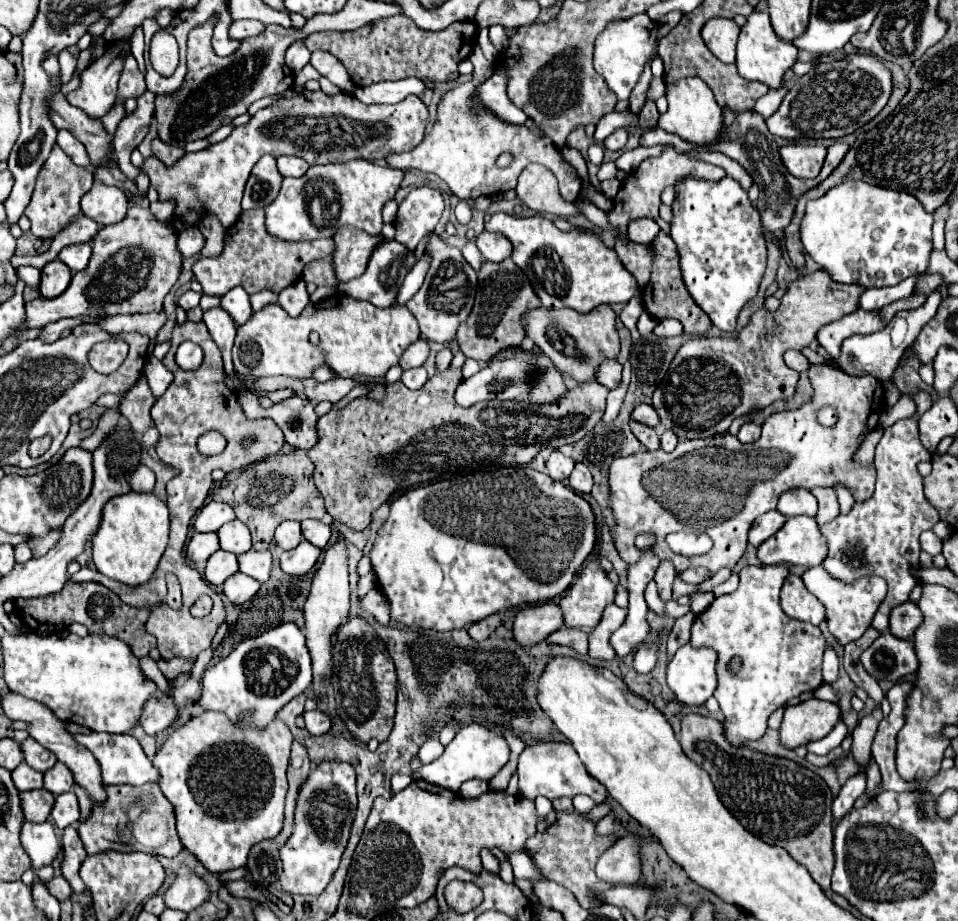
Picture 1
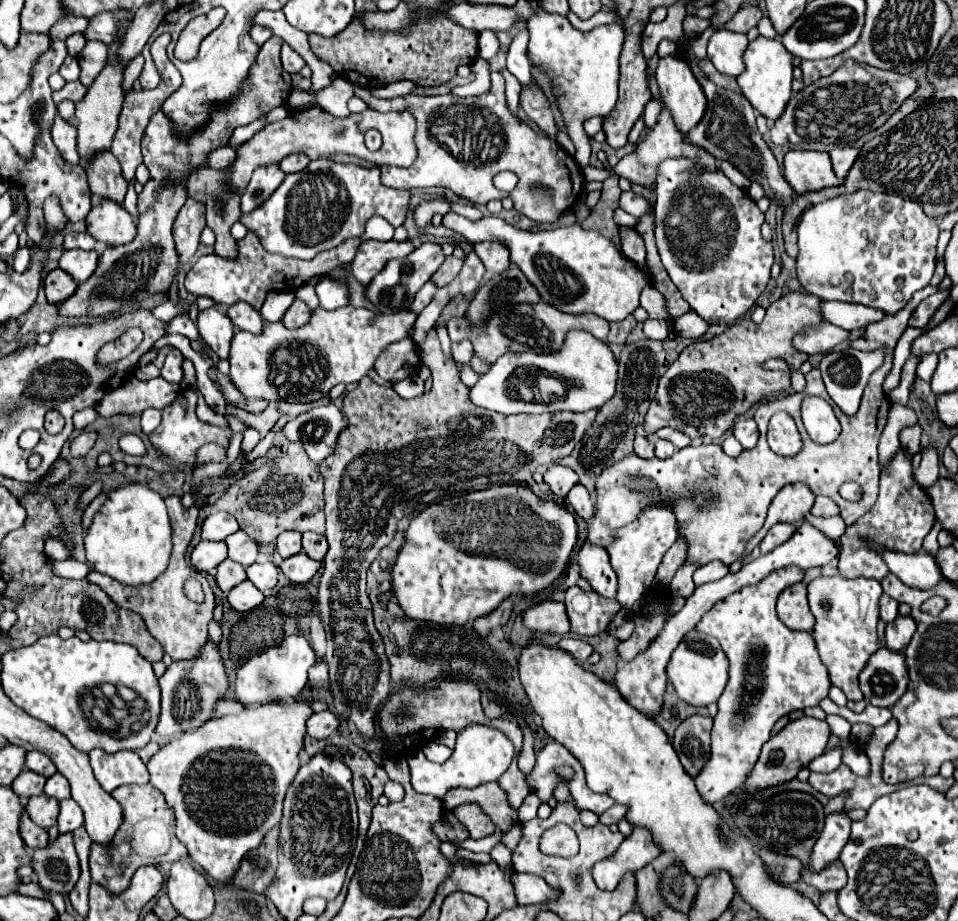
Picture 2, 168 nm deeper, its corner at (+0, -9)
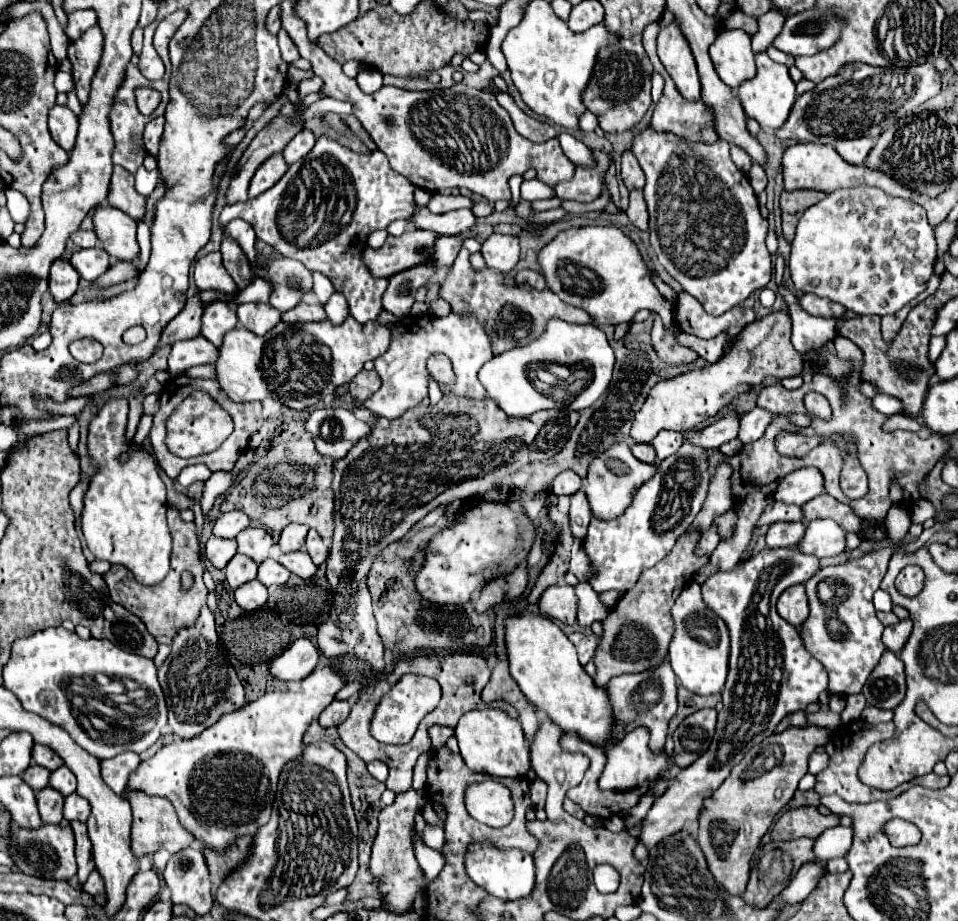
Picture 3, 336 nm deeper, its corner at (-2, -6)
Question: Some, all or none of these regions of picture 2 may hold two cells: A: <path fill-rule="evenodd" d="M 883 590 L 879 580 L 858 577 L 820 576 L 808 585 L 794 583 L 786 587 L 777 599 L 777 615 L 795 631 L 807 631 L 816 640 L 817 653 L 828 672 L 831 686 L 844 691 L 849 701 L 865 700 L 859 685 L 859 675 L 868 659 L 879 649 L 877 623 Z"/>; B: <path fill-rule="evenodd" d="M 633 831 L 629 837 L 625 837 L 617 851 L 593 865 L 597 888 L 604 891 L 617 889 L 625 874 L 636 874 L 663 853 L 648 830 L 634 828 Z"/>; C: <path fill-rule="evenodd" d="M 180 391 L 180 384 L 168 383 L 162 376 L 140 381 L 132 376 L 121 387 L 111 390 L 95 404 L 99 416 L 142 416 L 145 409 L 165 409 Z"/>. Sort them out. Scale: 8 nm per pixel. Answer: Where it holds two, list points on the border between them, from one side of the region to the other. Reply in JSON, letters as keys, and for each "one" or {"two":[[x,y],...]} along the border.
{"A":{"two":[[807,585],[806,597],[808,608],[815,619],[811,632]]},"B":"one","C":"one"}

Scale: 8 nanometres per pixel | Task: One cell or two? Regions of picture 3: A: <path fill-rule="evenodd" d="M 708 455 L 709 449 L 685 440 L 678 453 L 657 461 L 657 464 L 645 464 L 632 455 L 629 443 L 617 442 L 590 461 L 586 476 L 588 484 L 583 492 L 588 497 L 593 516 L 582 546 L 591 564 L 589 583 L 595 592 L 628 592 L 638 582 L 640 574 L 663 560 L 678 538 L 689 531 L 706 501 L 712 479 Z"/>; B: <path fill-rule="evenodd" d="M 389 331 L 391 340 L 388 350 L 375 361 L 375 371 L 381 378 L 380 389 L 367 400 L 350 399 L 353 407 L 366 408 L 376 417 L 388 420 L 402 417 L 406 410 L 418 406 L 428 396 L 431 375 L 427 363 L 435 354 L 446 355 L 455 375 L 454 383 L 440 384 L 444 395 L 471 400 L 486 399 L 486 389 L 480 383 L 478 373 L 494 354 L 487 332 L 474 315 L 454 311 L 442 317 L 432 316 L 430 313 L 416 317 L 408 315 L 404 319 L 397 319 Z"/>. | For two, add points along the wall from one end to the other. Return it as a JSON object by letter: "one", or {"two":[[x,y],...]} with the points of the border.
{"A":{"two":[[657,464],[654,473],[633,493],[626,509],[612,519],[593,516]]},"B":"one"}

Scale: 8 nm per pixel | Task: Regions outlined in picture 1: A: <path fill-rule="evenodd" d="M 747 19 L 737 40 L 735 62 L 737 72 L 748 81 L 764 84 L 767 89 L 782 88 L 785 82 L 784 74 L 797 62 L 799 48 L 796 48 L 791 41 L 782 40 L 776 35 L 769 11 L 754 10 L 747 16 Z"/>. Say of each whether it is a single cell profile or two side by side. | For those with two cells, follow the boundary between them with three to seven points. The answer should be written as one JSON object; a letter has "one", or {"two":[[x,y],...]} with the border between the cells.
{"A":"one"}

